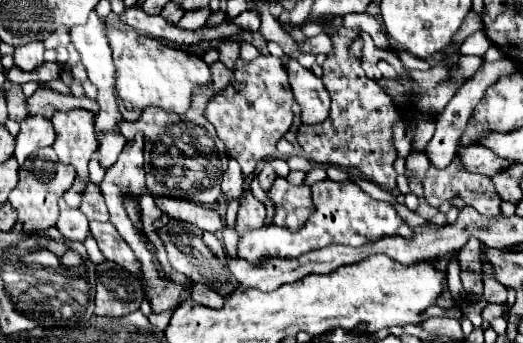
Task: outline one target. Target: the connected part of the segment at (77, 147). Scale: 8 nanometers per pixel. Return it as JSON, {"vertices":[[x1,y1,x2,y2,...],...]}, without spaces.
{"vertices":[[70,110,70,112,56,112,52,116,52,124,58,132,58,138,56,142,52,144,52,148,56,150,58,158,62,164,72,164,78,172,76,176,76,182,72,184,72,188,64,194,64,200,70,208,78,208,80,200,82,200,82,192,86,190,86,184,88,184,88,162,94,154,94,150,98,148,98,140,94,136,94,116,86,110]]}

